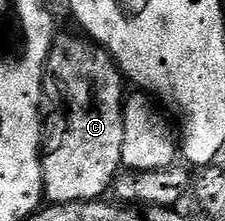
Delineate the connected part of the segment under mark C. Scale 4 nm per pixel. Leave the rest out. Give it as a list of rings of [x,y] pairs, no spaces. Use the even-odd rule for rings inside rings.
[[[75,33],[55,36],[48,62],[49,76],[58,80],[66,100],[66,122],[45,138],[41,154],[42,191],[45,200],[55,205],[105,198],[123,168],[124,74],[101,45]]]

